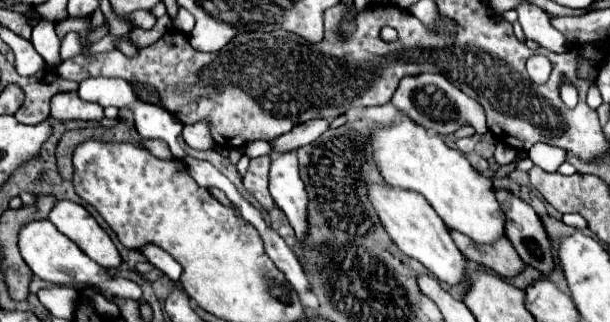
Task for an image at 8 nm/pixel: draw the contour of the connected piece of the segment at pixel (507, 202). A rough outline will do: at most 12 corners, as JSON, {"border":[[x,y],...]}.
{"border":[[495,189],[505,237],[523,263],[553,269],[553,251],[533,207]]}

